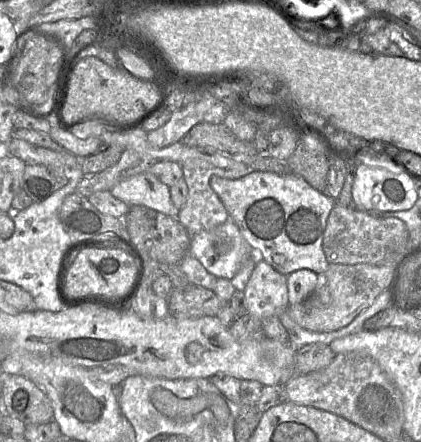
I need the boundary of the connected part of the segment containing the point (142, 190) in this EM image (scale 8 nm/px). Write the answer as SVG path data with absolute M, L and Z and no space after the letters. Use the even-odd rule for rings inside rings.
M148 171L120 181L110 193L128 206L142 205L172 218L179 213L172 203L170 188Z

